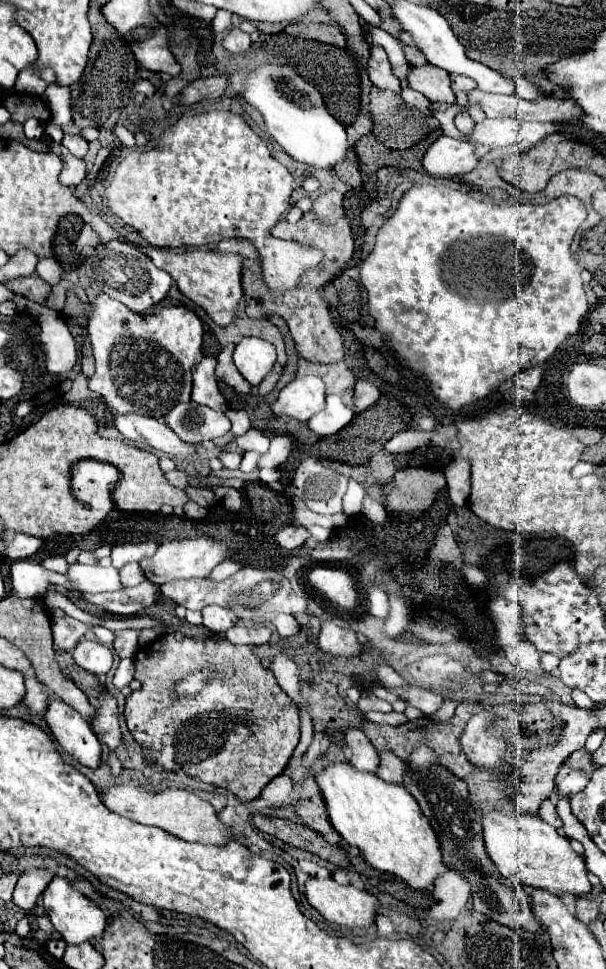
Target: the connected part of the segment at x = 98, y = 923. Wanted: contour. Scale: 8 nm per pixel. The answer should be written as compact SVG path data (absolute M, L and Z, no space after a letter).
M54 877L50 881L50 885L44 889L42 897L44 897L44 909L46 909L52 925L56 927L58 933L62 933L66 943L80 945L80 943L88 943L92 939L102 937L104 927L106 927L104 913L90 899L86 899L82 893L72 889L64 877Z

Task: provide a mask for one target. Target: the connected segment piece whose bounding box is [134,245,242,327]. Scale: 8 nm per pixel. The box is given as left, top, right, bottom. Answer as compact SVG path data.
M134 245L138 247L144 255L150 257L150 261L158 267L170 273L174 283L178 285L180 293L188 297L192 303L200 305L208 317L220 325L226 327L234 321L238 303L242 299L242 285L240 285L240 271L242 271L242 257L240 255L222 255L216 251L204 251L204 249L194 249L194 251L168 251L168 249L156 249L156 247L144 247L144 245Z

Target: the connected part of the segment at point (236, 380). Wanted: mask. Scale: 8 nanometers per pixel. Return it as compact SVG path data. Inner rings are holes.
M228 343L222 353L218 355L218 365L216 365L216 377L222 379L224 383L228 383L230 387L234 387L238 393L250 393L252 385L240 375L240 371L236 369L234 361L232 361L232 353L234 353L234 343Z

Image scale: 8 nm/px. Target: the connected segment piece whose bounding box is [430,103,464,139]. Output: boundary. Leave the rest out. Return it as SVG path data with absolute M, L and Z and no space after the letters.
M430 103L430 109L434 111L434 117L440 121L442 131L450 137L458 137L464 139L464 135L456 129L454 125L454 115L460 111L458 105L448 105L448 103Z

